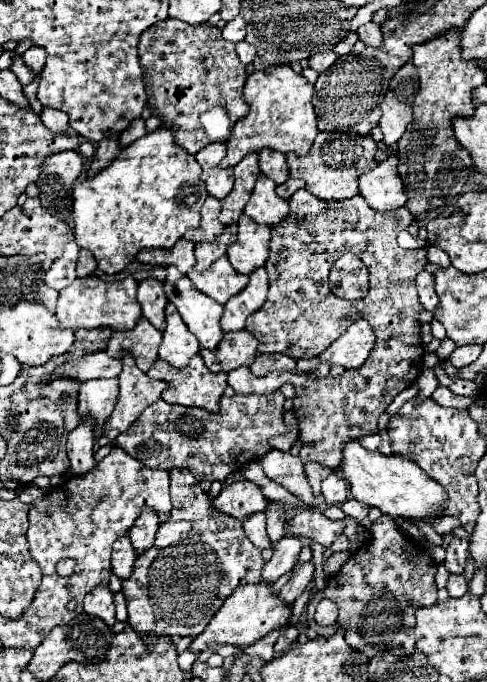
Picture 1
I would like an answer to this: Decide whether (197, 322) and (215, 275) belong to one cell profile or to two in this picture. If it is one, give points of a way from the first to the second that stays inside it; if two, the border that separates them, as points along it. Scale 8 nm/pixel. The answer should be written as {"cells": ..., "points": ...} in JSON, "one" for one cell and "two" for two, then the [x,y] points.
{"cells":"two","points":[[186,274],[191,283],[200,292],[209,296],[218,304],[223,305]]}

